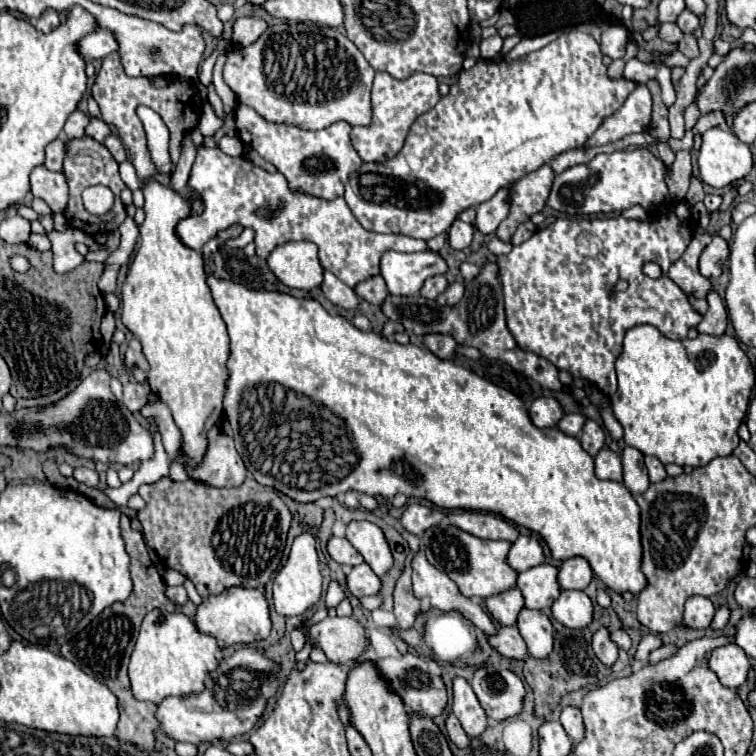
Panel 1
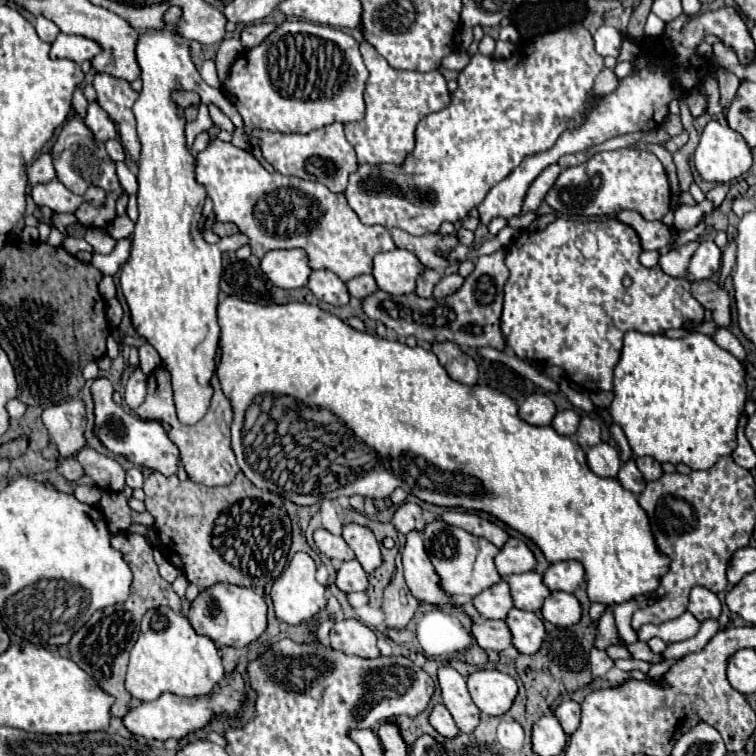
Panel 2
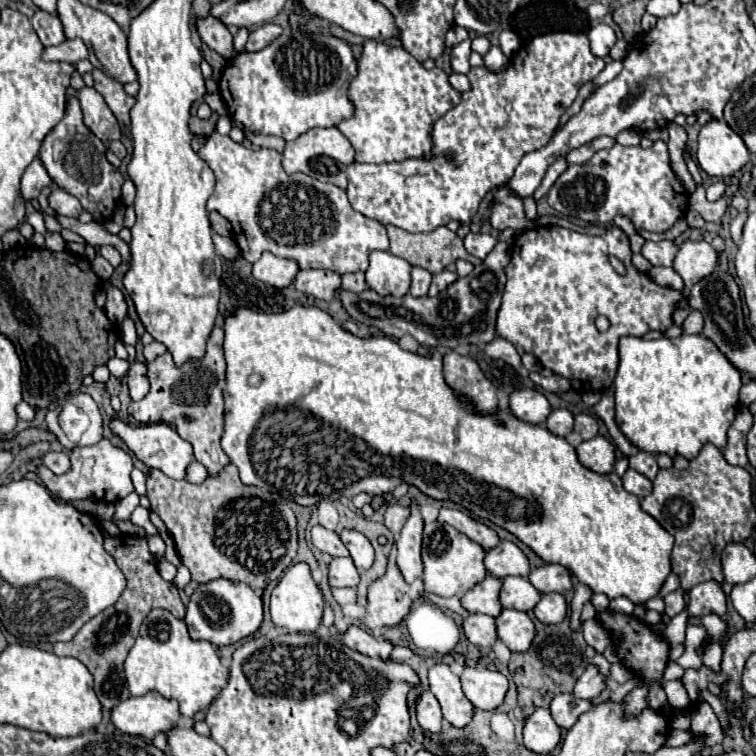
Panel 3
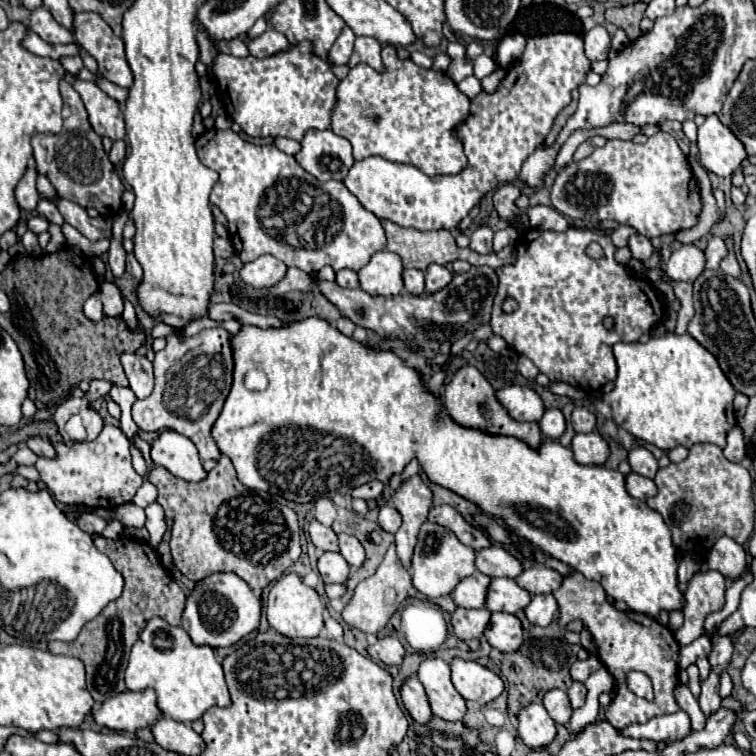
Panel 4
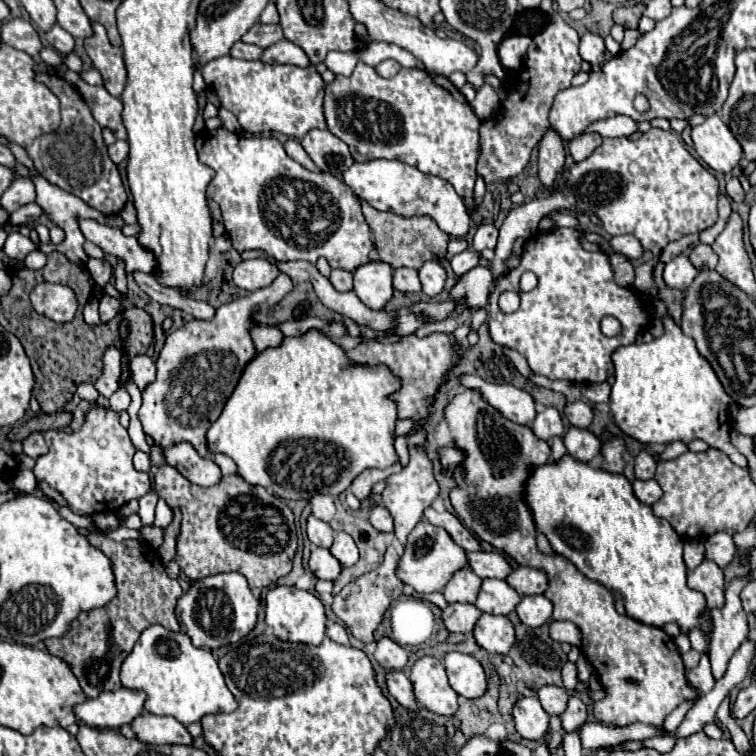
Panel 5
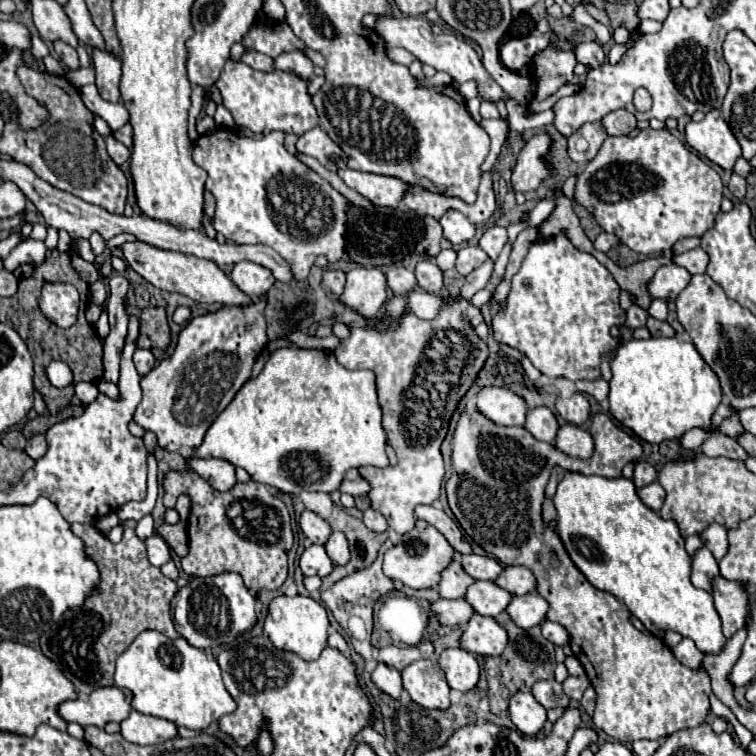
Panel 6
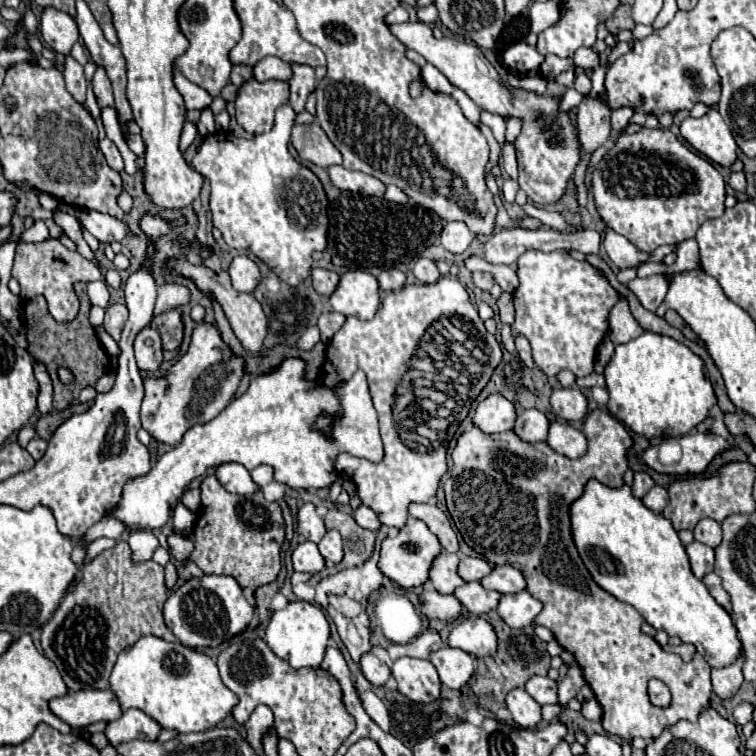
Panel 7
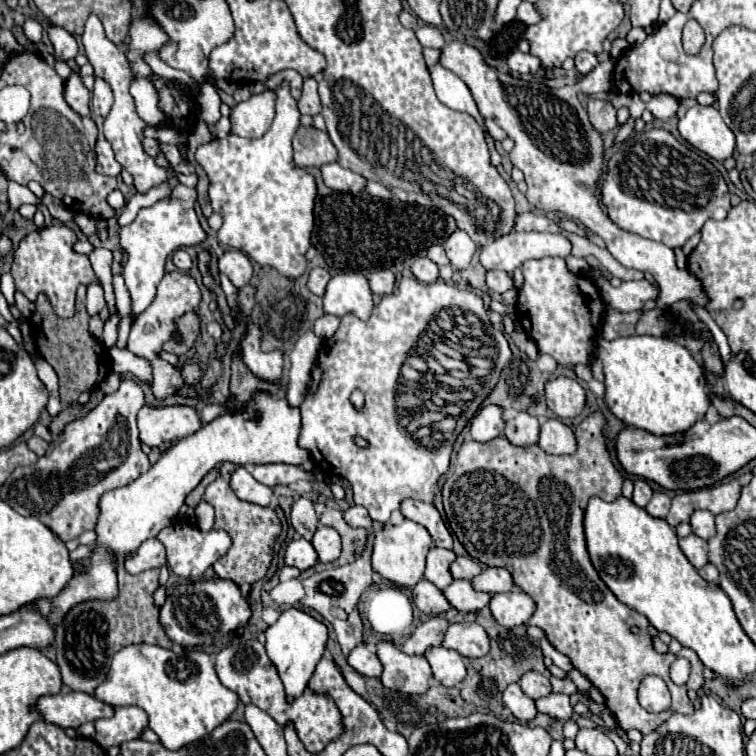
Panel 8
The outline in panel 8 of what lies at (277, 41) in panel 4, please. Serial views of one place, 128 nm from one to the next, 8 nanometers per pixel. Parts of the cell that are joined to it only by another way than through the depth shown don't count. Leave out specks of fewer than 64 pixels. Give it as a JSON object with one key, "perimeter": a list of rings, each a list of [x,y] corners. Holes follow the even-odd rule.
{"perimeter":[[[304,78],[304,86],[302,86],[302,96],[298,98],[298,110],[300,114],[318,114],[320,112],[320,98],[318,98],[318,90],[316,90],[316,80],[314,78]]]}

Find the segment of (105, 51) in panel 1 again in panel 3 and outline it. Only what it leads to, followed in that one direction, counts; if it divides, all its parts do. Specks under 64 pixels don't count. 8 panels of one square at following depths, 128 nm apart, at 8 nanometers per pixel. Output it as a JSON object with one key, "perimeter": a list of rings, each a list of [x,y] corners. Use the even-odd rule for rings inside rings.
{"perimeter":[[[74,38],[74,40],[64,40],[58,46],[48,46],[44,50],[44,58],[46,60],[58,60],[58,62],[70,62],[76,64],[80,60],[88,58],[88,48],[82,40]]]}

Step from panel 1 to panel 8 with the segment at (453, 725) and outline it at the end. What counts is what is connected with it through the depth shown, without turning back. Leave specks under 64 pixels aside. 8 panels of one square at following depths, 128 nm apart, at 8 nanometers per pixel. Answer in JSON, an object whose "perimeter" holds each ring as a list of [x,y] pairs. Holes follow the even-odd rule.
{"perimeter":[[[366,644],[356,646],[356,648],[348,654],[348,664],[350,664],[356,672],[360,672],[362,676],[380,678],[380,670],[382,670],[380,660],[376,658],[374,652],[370,652],[370,650],[366,648]]]}

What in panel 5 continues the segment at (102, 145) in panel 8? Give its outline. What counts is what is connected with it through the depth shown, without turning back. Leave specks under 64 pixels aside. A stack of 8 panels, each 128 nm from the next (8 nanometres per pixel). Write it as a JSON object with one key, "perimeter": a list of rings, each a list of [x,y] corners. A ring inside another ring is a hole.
{"perimeter":[[[116,140],[112,146],[108,146],[108,154],[110,154],[110,160],[114,164],[120,164],[128,156],[128,142],[126,140]]]}

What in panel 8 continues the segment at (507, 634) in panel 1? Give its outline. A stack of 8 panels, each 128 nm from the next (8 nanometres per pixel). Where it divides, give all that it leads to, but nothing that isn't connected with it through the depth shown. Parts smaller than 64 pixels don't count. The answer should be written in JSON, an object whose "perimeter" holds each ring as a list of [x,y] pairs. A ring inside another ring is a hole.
{"perimeter":[[[420,580],[412,588],[412,598],[414,598],[414,604],[418,606],[418,610],[424,612],[424,614],[428,614],[428,616],[446,614],[452,608],[450,602],[444,598],[442,590],[438,590],[436,586],[432,586],[428,580]]]}

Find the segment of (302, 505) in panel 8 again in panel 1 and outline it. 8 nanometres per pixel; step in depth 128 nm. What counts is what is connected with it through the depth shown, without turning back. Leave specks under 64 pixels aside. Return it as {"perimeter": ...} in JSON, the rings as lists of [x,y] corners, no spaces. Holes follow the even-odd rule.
{"perimeter":[[[332,536],[328,540],[328,554],[342,566],[358,566],[360,562],[364,562],[362,554],[346,538]]]}

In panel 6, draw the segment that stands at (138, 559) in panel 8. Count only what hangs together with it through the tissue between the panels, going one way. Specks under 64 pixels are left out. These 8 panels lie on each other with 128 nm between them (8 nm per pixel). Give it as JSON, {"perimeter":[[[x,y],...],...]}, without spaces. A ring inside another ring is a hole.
{"perimeter":[[[146,514],[146,516],[138,522],[136,534],[138,534],[140,540],[144,540],[144,538],[148,538],[148,536],[154,534],[154,520],[152,520],[152,514]]]}

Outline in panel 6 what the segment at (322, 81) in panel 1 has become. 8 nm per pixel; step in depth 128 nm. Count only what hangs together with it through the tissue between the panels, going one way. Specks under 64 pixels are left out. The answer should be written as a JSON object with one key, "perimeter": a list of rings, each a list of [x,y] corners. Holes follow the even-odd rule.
{"perimeter":[[[228,58],[220,78],[216,80],[216,88],[224,98],[224,106],[232,112],[238,126],[252,130],[254,134],[268,134],[274,130],[286,134],[304,134],[318,124],[316,106],[312,104],[312,96],[308,94],[310,80],[304,82],[298,74],[288,74],[282,70],[260,72],[252,70],[244,62],[234,62]]]}

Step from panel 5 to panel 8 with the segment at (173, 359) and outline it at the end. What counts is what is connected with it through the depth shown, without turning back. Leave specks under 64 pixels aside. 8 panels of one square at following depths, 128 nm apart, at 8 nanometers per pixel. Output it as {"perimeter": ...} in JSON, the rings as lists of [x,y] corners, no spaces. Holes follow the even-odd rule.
{"perimeter":[[[190,404],[174,406],[142,406],[138,412],[140,440],[148,446],[170,444],[194,434],[202,426],[200,412]]]}

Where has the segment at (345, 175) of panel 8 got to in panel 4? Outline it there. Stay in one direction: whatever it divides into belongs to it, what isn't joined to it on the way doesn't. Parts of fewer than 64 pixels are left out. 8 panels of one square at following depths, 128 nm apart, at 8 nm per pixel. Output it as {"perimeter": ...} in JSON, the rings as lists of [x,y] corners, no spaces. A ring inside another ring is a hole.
{"perimeter":[[[558,32],[558,34],[544,34],[534,36],[528,40],[526,50],[522,54],[522,60],[510,68],[510,72],[504,76],[504,80],[498,84],[498,88],[488,94],[480,92],[476,98],[470,100],[470,112],[464,122],[454,126],[456,138],[464,144],[464,154],[468,158],[468,166],[454,176],[426,176],[420,168],[412,164],[396,164],[390,160],[384,160],[380,156],[370,156],[360,162],[354,162],[348,176],[344,178],[346,188],[358,198],[358,202],[372,212],[380,220],[390,220],[404,228],[416,228],[416,230],[452,230],[462,218],[470,214],[470,210],[480,202],[480,198],[498,188],[500,184],[514,182],[518,178],[522,162],[544,144],[544,138],[548,136],[556,114],[566,108],[572,100],[572,90],[586,82],[586,74],[592,70],[590,60],[584,54],[584,40],[570,32]]]}

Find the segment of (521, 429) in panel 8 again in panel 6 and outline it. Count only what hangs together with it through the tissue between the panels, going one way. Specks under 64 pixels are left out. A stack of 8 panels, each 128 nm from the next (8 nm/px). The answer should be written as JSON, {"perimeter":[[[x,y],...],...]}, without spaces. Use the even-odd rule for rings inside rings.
{"perimeter":[[[540,406],[540,408],[528,410],[524,428],[526,428],[536,440],[554,442],[560,424],[558,424],[558,420],[556,420],[556,414],[554,414],[550,408]]]}

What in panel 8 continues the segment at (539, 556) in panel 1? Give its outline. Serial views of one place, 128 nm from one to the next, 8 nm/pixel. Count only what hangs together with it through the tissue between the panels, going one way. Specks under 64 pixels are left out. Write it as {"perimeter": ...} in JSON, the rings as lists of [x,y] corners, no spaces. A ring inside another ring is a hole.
{"perimeter":[[[456,558],[450,566],[452,576],[460,578],[460,580],[472,580],[472,578],[476,578],[476,574],[480,574],[480,570],[482,570],[482,566],[474,558]]]}

